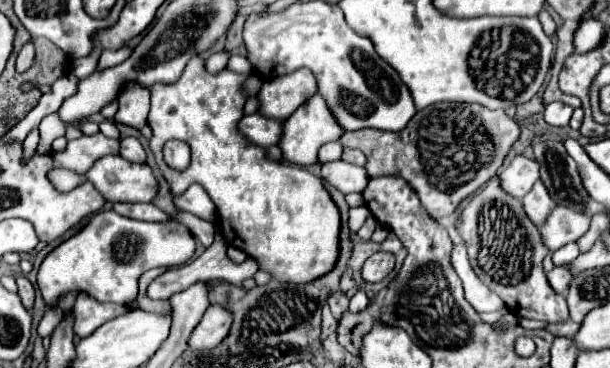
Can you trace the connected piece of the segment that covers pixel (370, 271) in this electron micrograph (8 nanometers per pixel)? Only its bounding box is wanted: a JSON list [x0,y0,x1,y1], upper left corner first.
[362,251,396,283]

